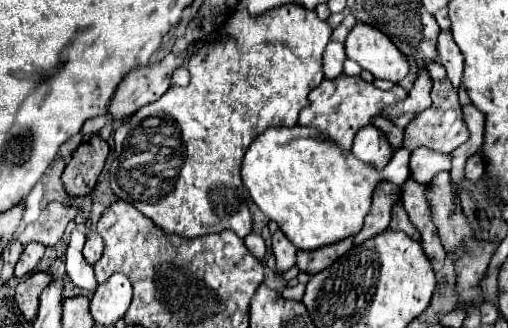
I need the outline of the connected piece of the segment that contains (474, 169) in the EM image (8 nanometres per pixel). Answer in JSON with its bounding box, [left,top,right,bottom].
[466,153,486,181]

